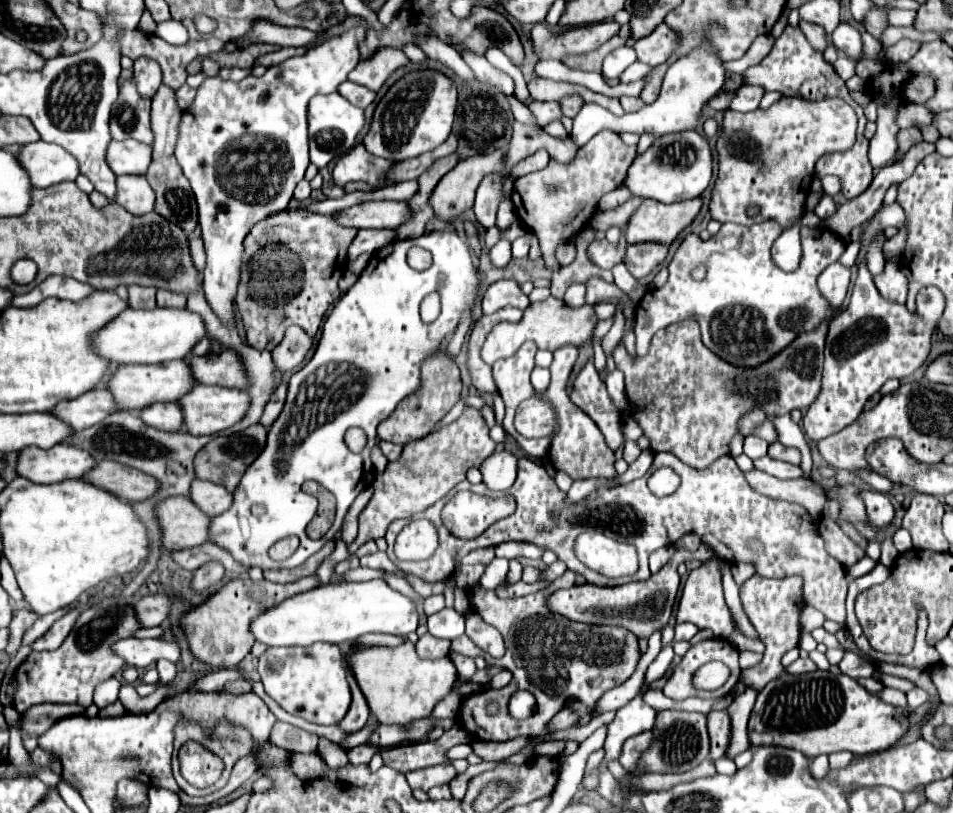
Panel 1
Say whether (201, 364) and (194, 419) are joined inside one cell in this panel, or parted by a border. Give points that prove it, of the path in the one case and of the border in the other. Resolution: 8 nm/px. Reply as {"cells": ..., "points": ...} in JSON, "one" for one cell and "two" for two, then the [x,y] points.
{"cells":"two","points":[[198,384],[224,386],[227,388],[238,388],[239,390],[244,390]]}

